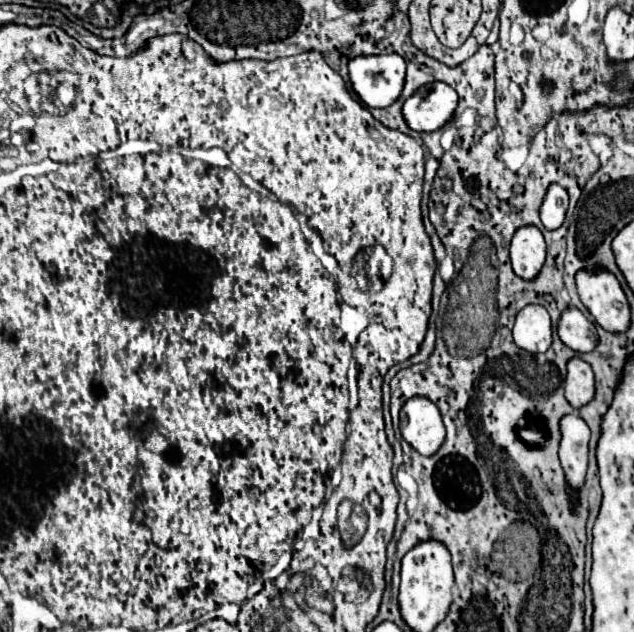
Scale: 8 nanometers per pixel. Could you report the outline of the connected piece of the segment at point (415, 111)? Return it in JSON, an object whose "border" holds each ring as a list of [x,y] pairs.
{"border":[[[427,83],[403,103],[403,119],[415,131],[437,131],[451,119],[457,99],[455,89],[447,83]]]}

